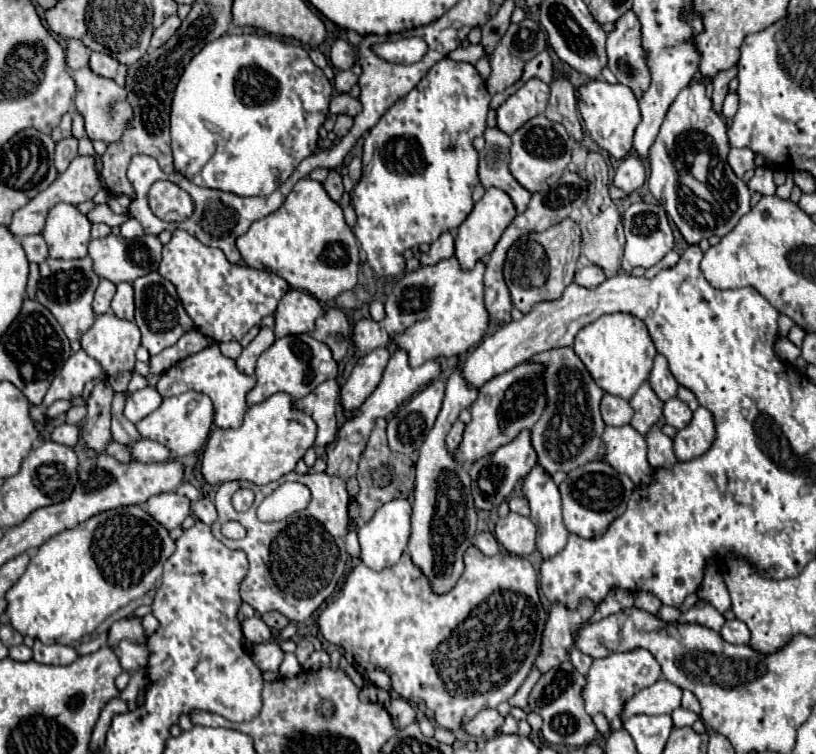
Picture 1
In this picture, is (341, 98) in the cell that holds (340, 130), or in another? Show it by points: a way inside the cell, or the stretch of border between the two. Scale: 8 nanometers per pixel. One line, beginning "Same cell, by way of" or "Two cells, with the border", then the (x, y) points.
Two cells, with the border (334, 117), (341, 114), (346, 114), (350, 115), (350, 117), (355, 118)

